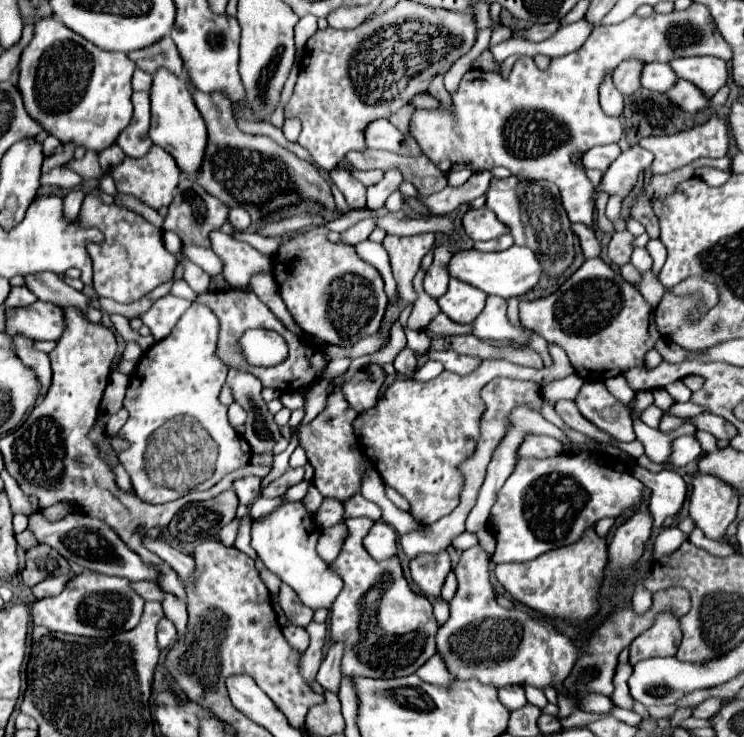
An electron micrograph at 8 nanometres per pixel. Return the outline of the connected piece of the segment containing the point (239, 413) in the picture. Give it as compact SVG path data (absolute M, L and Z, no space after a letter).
M232 402L230 408L228 408L228 418L230 418L230 424L236 428L236 426L244 424L244 420L246 420L246 410L244 410L240 404Z

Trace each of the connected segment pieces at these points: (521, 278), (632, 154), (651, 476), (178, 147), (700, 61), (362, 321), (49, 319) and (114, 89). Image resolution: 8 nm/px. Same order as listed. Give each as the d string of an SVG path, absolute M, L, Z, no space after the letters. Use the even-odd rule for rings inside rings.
M512 246L508 250L494 252L494 254L478 252L474 248L472 250L456 250L452 254L452 258L448 260L446 268L448 268L448 274L452 278L466 282L466 284L470 284L470 286L474 286L486 294L500 296L506 300L526 294L542 276L542 268L538 264L538 258L526 246Z
M630 146L610 164L598 188L610 196L620 196L624 200L634 188L638 174L652 164L652 158L654 156L648 150L640 146Z
M634 466L634 476L652 490L652 496L648 500L648 510L654 516L654 530L662 528L664 520L670 516L676 516L686 500L686 482L684 478L670 470L664 468L662 472L650 472L646 468Z
M164 68L158 70L158 74L154 74L150 100L152 100L152 126L150 126L152 142L162 146L168 154L172 154L178 168L184 174L188 174L188 176L200 174L208 134L206 134L206 124L202 120L202 114L198 112L198 108L190 96L186 80L176 78L172 72L166 72Z
M694 56L694 58L678 58L672 60L672 70L690 80L706 98L714 96L728 82L728 66L724 60L714 56Z
M324 226L310 230L280 246L274 260L274 278L280 296L294 322L310 336L328 344L356 344L360 338L374 334L386 314L388 298L380 272L364 262L354 246L334 244L326 238Z
M34 302L26 308L6 308L6 326L4 334L24 336L30 340L58 340L62 334L64 320L62 308L52 302Z
M44 18L36 22L32 42L22 50L20 56L20 76L18 88L24 96L24 106L52 136L60 142L74 142L76 146L84 146L86 150L104 150L112 146L118 134L132 120L131 95L133 93L131 79L135 64L128 60L126 54L106 52L66 28L58 18Z

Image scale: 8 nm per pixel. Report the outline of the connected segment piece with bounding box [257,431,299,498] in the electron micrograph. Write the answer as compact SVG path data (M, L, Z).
M294 431L291 432L291 436L291 441L287 448L282 453L274 455L273 468L270 474L268 474L268 476L261 481L260 494L258 494L257 498L262 495L262 490L268 486L270 482L279 478L289 467L290 456L299 445L298 436Z

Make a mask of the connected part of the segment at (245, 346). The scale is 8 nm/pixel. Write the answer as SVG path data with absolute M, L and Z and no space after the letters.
M262 328L246 330L240 344L246 360L258 366L280 364L288 354L288 346L282 340L282 336L272 330L262 330Z

